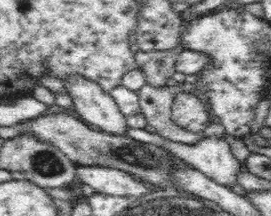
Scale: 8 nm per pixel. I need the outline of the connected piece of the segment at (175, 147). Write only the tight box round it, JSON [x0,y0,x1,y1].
[125,127,241,189]

